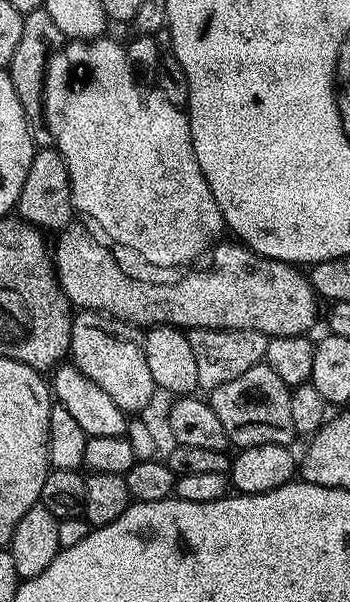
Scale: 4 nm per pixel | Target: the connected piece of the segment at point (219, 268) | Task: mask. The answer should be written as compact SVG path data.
M70 225L56 236L55 270L57 282L63 293L69 298L74 308L95 311L112 315L114 319L123 319L141 329L148 329L154 325L192 329L207 327L209 329L247 329L258 331L270 337L274 335L303 335L312 332L313 322L317 319L318 296L313 284L304 274L300 275L298 268L291 263L284 263L278 259L268 259L256 255L240 242L225 243L221 241L212 248L213 268L210 271L190 270L182 283L173 283L170 287L160 287L157 283L140 283L132 279L123 268L117 264L117 259L105 247L93 243L93 239L78 225Z

